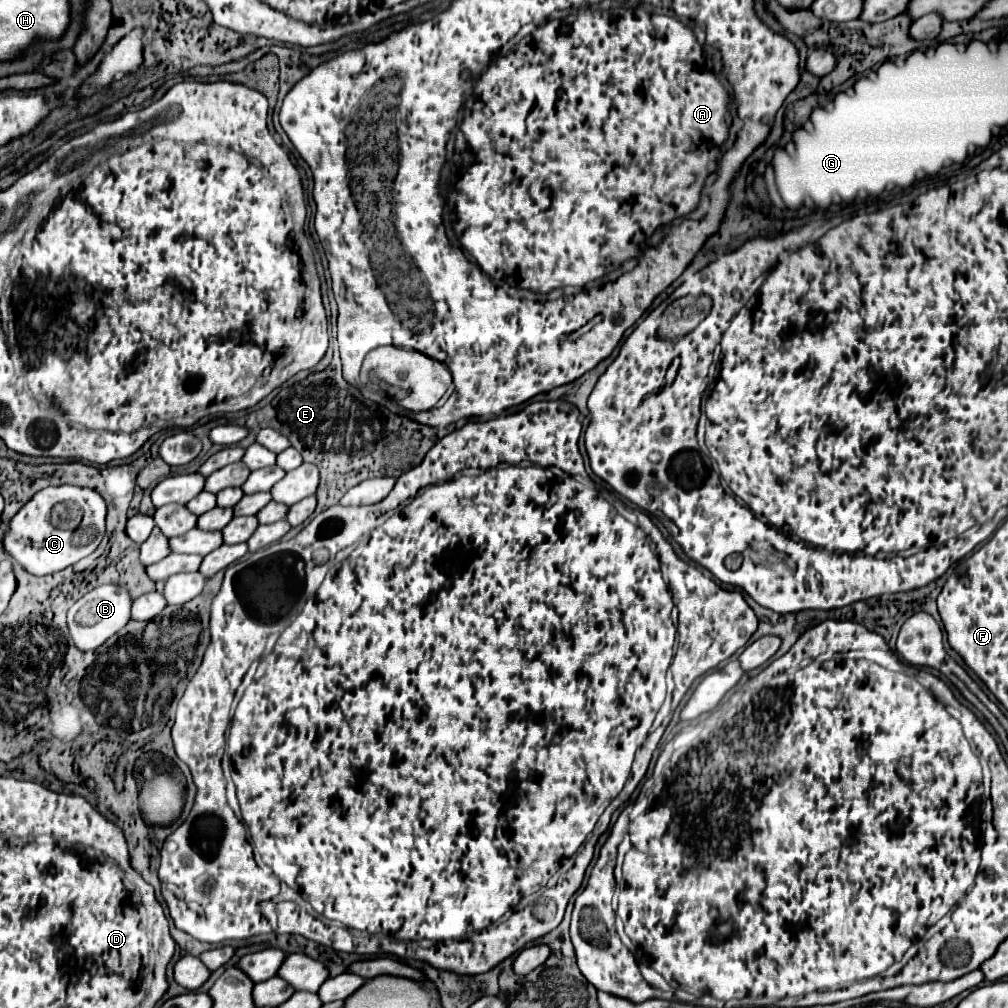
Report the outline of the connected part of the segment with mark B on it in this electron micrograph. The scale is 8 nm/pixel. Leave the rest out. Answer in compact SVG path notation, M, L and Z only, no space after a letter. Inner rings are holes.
M102 584L92 592L88 592L86 596L82 596L68 612L68 628L74 644L84 652L96 650L98 646L102 646L110 636L114 636L132 620L130 616L132 602L134 600L130 592L126 590L126 586L120 586L120 584Z

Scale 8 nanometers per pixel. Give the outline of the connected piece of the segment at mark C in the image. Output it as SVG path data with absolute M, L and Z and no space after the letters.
M50 486L50 488L40 490L12 518L10 532L4 538L4 548L28 572L32 572L34 576L46 576L46 574L60 572L60 570L76 564L78 560L86 558L88 554L92 554L98 548L98 544L102 542L104 532L106 532L106 502L96 490L80 488L80 486Z

